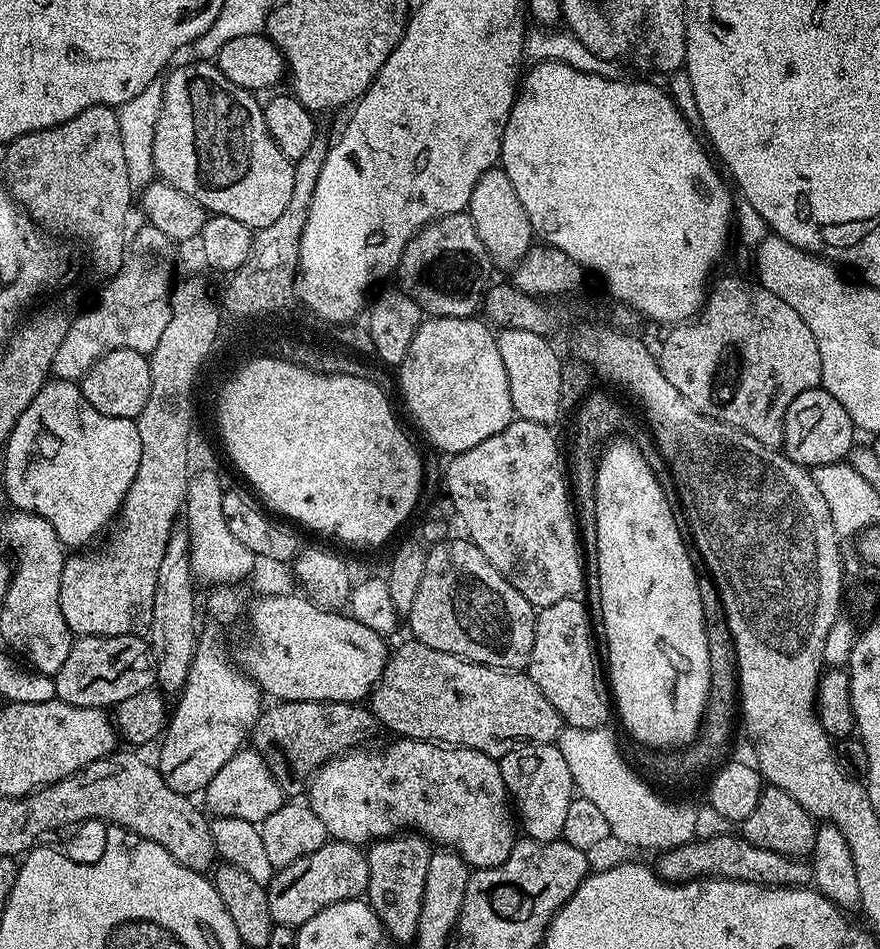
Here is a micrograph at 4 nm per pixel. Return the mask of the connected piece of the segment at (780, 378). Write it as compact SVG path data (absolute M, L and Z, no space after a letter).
M728 276L717 284L715 281L702 315L691 322L669 327L672 329L661 342L660 352L658 348L658 363L662 374L666 374L666 382L670 382L670 386L674 386L674 390L678 390L678 394L703 416L723 420L758 438L762 446L779 449L784 443L784 419L786 410L790 410L790 402L806 390L821 387L822 354L818 354L818 342L814 334L810 334L810 326L802 322L798 310L778 298L778 294L766 290L763 284L752 280Z

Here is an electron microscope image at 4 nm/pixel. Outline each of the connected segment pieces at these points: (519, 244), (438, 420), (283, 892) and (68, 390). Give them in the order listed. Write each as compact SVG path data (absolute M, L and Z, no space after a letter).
M491 168L478 178L466 211L474 222L474 230L478 230L478 238L482 238L482 246L486 246L486 254L497 269L515 269L534 246L532 223L503 168Z
M426 318L418 326L414 342L410 342L410 350L406 350L406 358L398 366L398 388L400 384L405 406L412 411L413 418L428 435L429 442L448 452L447 454L465 452L470 450L470 446L478 446L478 442L486 442L486 438L498 434L498 430L506 430L506 426L514 418L510 382L506 366L502 366L502 354L498 354L496 337L497 333L480 318Z
M329 839L327 844L318 846L314 854L306 854L298 858L298 862L273 871L272 881L266 885L270 918L273 924L301 928L314 914L322 914L326 906L334 906L334 902L361 899L367 893L369 882L367 851L359 844Z
M49 379L38 390L34 402L22 410L4 452L4 492L13 509L35 512L54 526L68 550L84 550L104 527L117 519L124 499L140 474L144 436L133 418L114 418L94 410L74 380Z

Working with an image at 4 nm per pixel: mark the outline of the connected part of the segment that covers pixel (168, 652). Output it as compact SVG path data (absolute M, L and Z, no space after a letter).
M183 527L173 528L166 546L166 558L158 569L158 586L154 590L154 614L150 629L152 653L156 659L155 687L165 694L179 694L188 682L188 671L196 657L196 592L192 589L194 577L188 557L188 533Z

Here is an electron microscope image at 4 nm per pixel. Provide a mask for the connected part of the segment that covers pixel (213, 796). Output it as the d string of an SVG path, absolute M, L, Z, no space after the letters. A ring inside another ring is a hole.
M245 746L210 778L208 787L203 789L202 797L208 803L207 811L213 817L246 818L246 822L261 824L274 810L286 803L286 793L283 786L272 777L268 769L268 761L255 747ZM212 811L212 812L211 812Z

